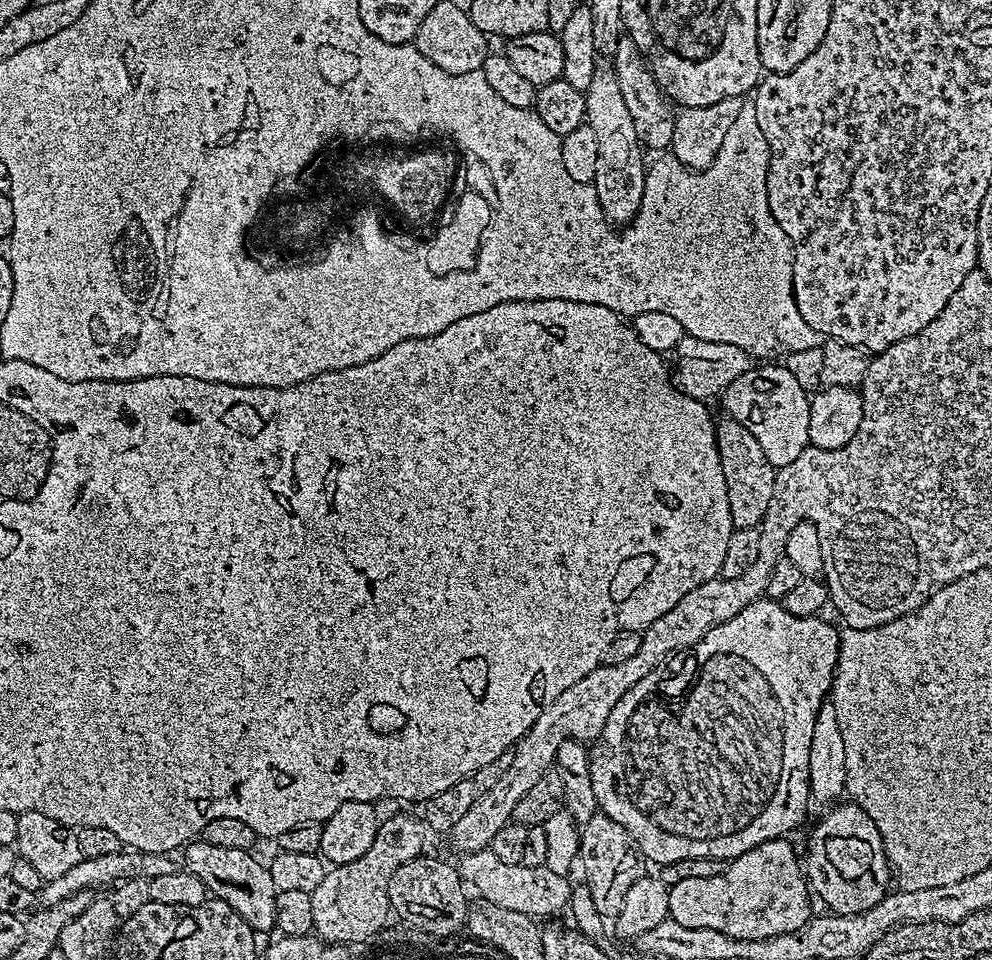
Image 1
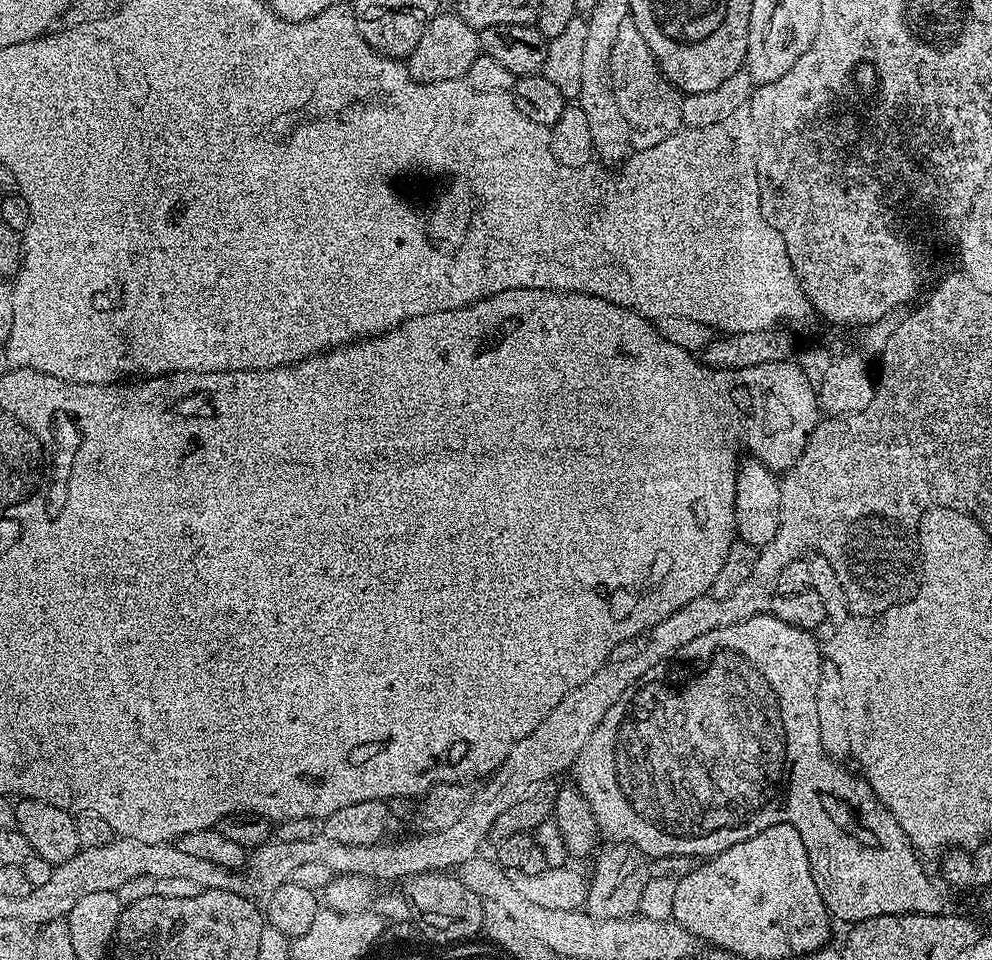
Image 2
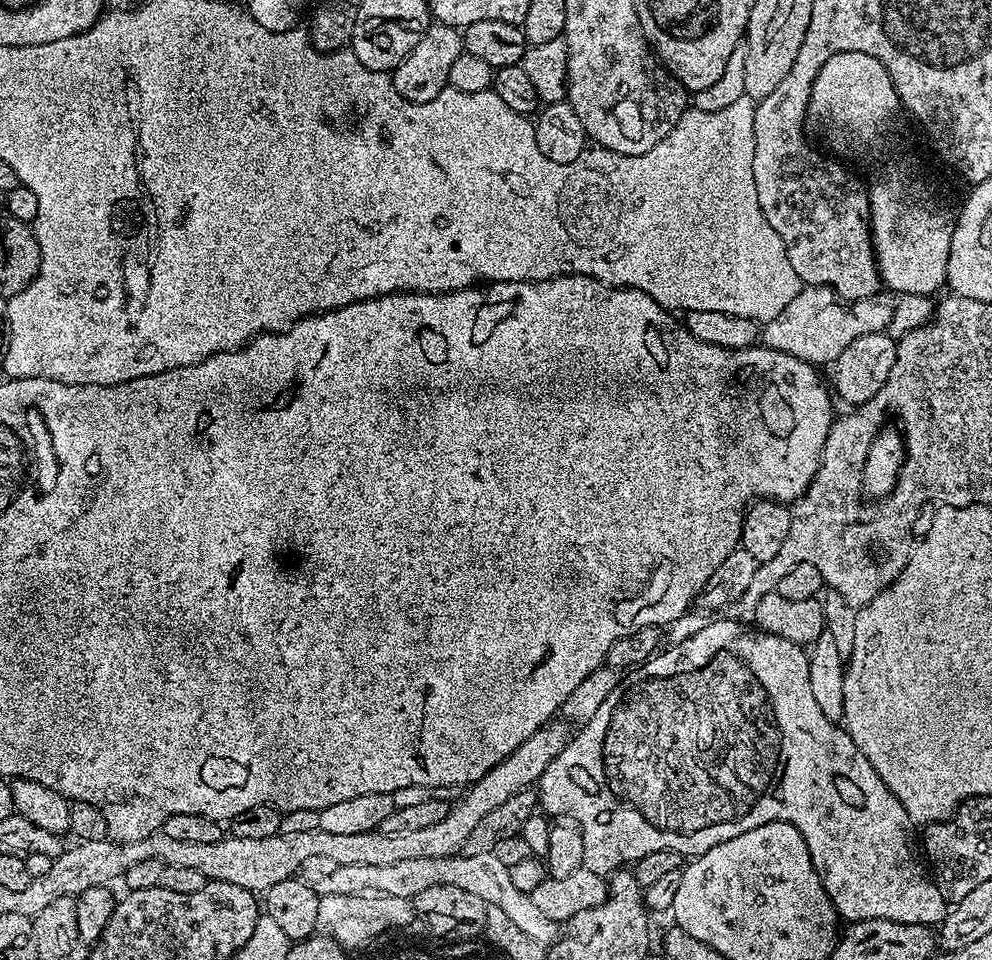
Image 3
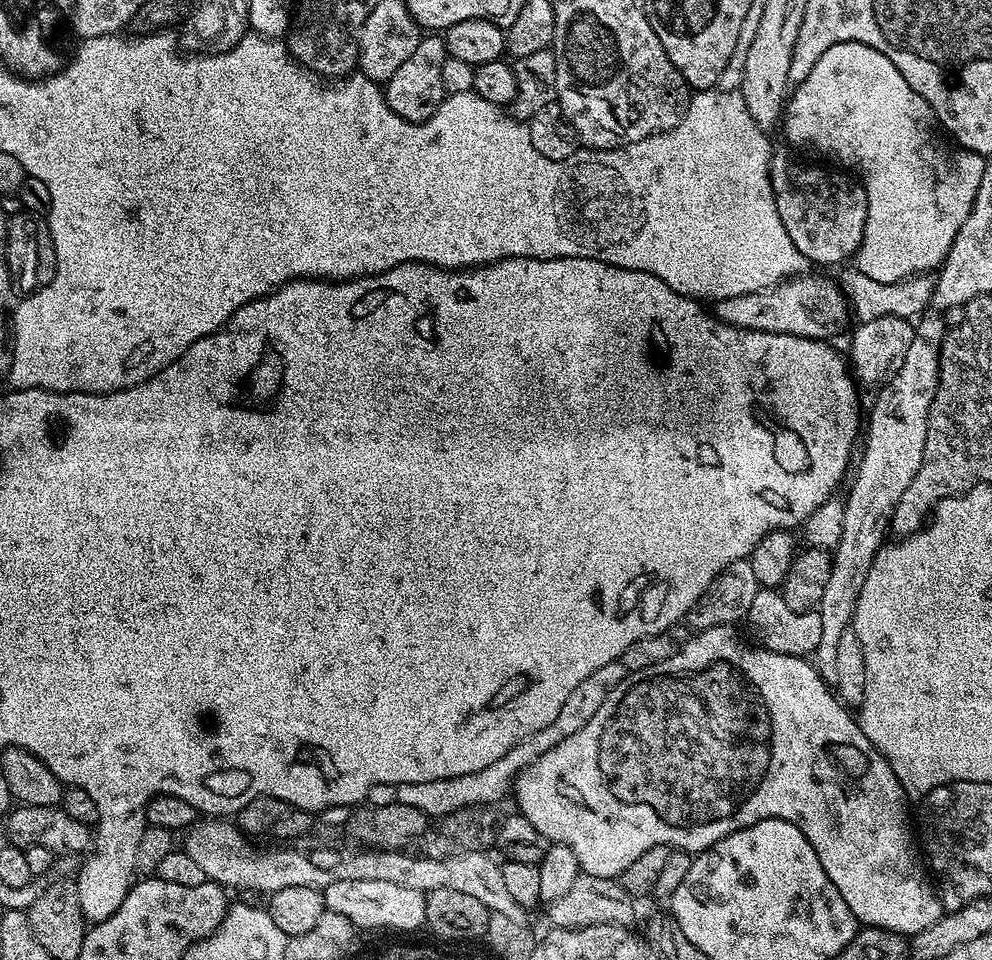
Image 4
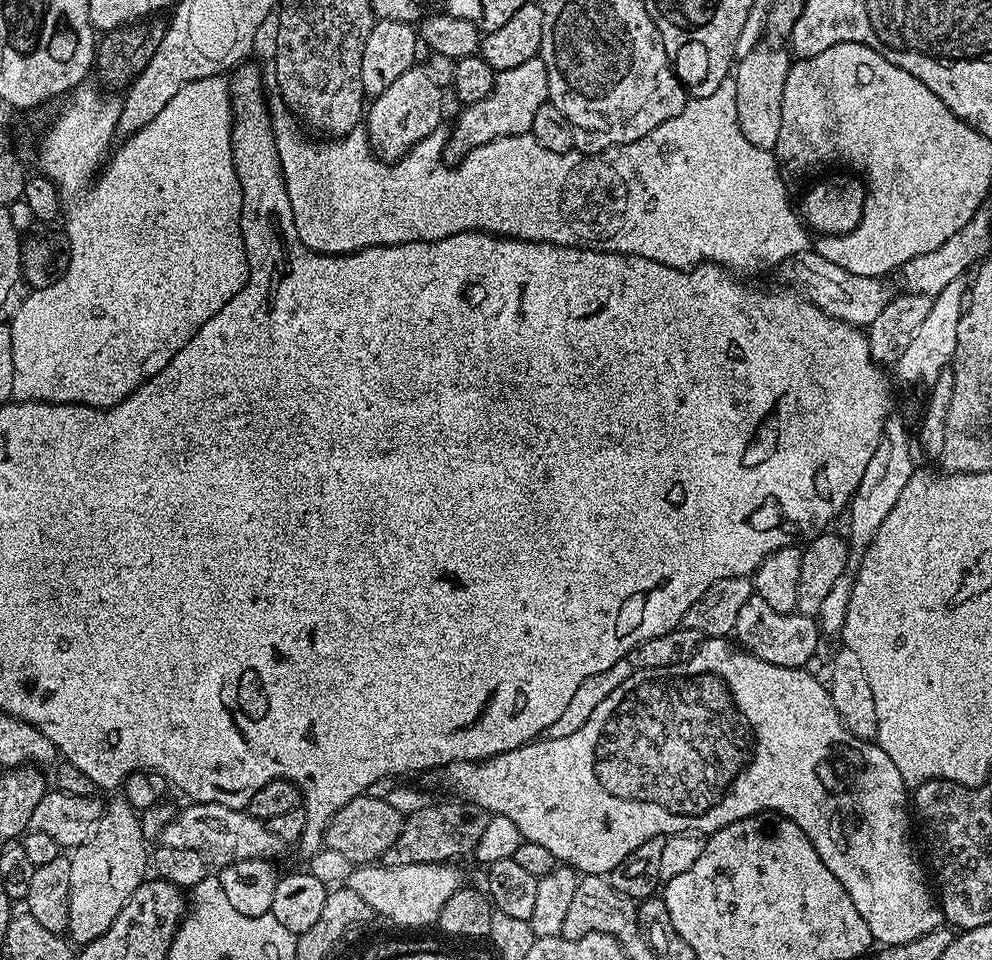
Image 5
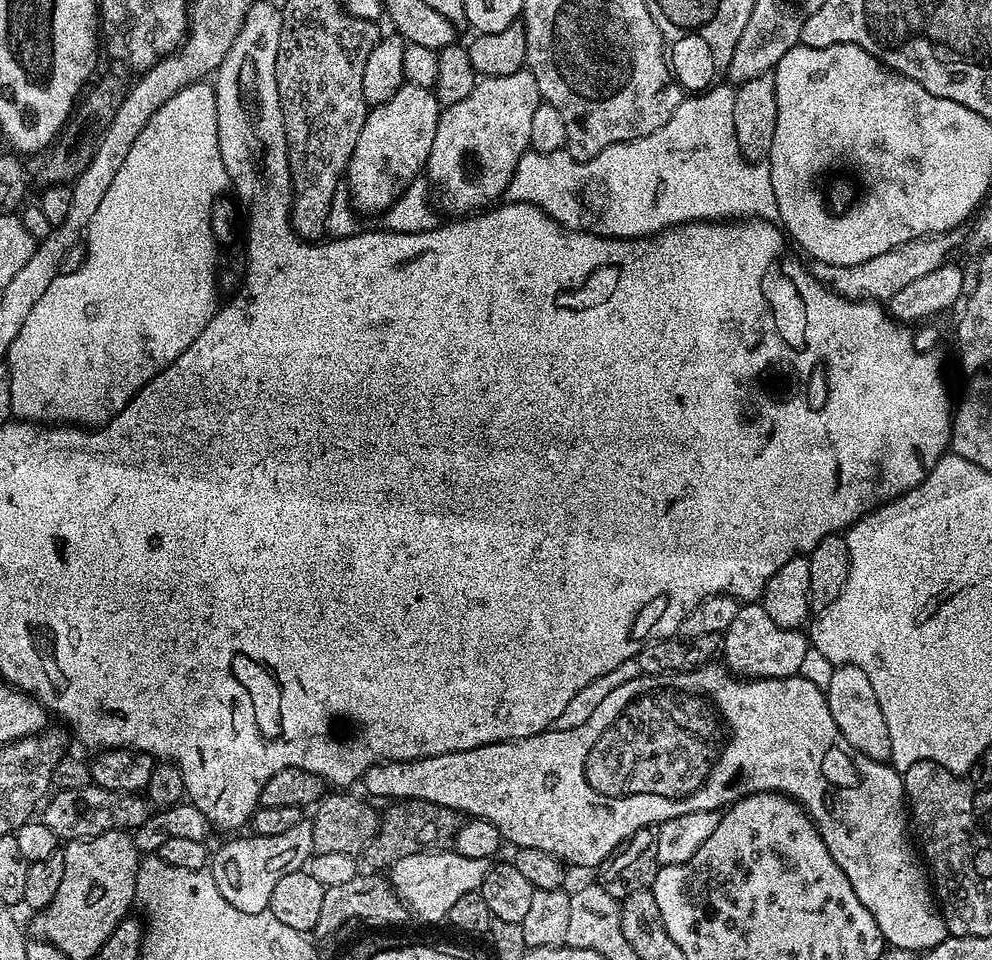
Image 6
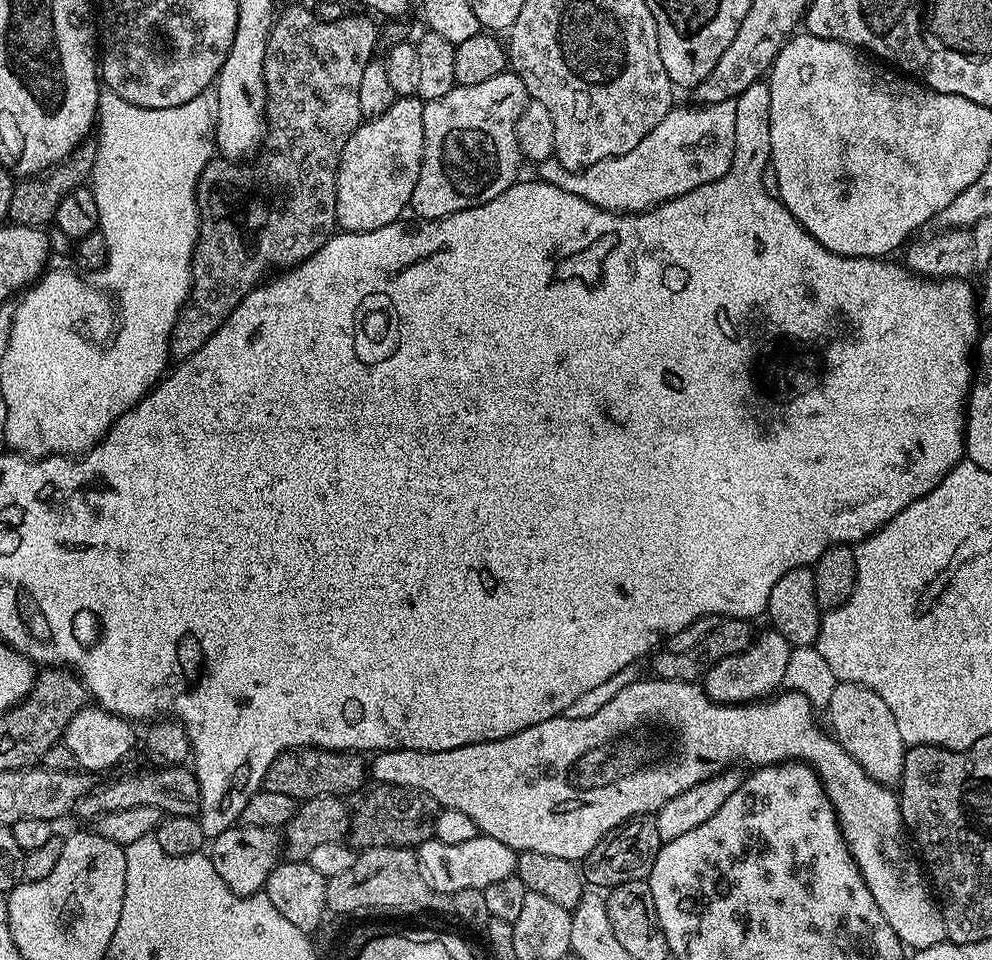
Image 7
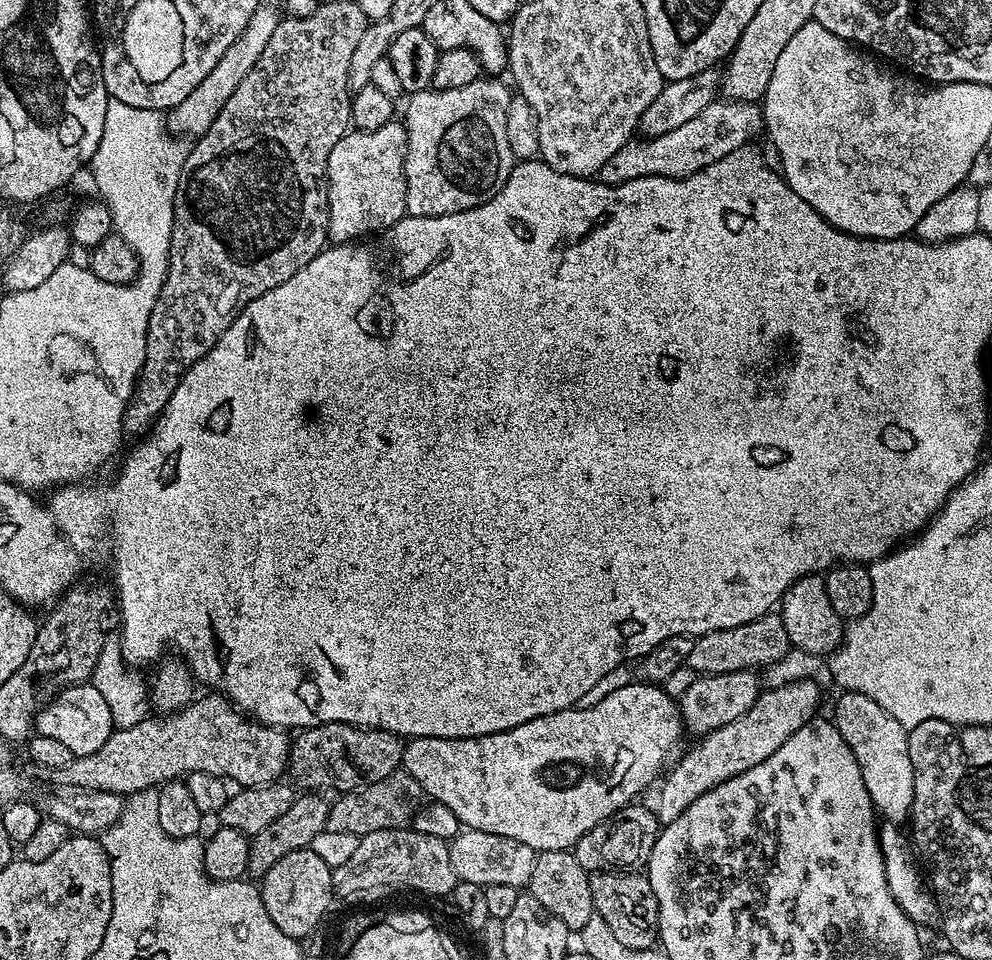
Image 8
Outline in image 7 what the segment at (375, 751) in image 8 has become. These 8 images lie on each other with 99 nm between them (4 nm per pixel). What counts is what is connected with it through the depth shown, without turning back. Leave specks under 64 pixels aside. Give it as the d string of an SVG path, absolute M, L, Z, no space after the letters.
M290 748L278 754L266 770L263 787L274 794L286 794L291 800L303 802L319 796L348 798L366 780L366 760L355 752L331 752L325 748Z

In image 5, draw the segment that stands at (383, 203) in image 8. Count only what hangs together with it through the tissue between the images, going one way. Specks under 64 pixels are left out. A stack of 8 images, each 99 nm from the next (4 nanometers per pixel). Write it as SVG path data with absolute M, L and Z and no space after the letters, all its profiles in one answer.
M413 66L406 70L382 94L371 97L366 108L366 131L372 150L381 160L395 162L406 156L422 138L434 134L445 123L445 89L430 79L427 67Z

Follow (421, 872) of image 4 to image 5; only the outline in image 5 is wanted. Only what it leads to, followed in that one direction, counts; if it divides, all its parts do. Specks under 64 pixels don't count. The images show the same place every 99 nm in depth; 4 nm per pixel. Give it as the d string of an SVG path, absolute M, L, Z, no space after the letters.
M195 802L181 807L176 817L162 830L159 843L163 846L174 846L174 850L194 850L202 854L209 866L222 869L227 864L243 860L273 858L286 852L286 846L278 834L270 834L267 823L254 818L246 810L218 806L217 804L198 804Z

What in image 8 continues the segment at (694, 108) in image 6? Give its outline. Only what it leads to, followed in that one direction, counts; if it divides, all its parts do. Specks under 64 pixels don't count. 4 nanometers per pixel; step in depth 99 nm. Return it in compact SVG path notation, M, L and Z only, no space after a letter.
M731 98L724 99L725 101L723 99L713 100L710 106L706 106L706 110L702 110L702 114L698 114L698 118L690 118L690 122L678 126L678 130L670 130L661 136L640 138L622 146L622 150L618 150L618 154L614 154L614 158L610 158L610 162L606 162L606 166L598 173L599 179L606 184L621 184L643 176L669 176L680 180L684 176L694 174L698 170L718 162L718 158L726 158L726 154L730 154L730 150L745 147L751 141L748 140L751 136L761 135L764 127L764 113L759 103L741 102Z

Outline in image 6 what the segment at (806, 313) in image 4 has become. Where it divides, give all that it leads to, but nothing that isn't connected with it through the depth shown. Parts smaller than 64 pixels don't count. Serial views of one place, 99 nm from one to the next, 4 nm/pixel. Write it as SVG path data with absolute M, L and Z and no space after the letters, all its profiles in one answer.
M960 230L945 232L939 236L920 236L916 240L907 240L902 246L890 249L886 254L878 254L878 258L870 258L870 262L862 262L858 266L830 266L826 262L815 262L810 271L821 284L845 296L853 302L887 302L898 294L898 290L906 290L914 278L922 278L922 274L930 274L930 270L939 268L949 259L948 256L960 243L965 243L966 236Z

